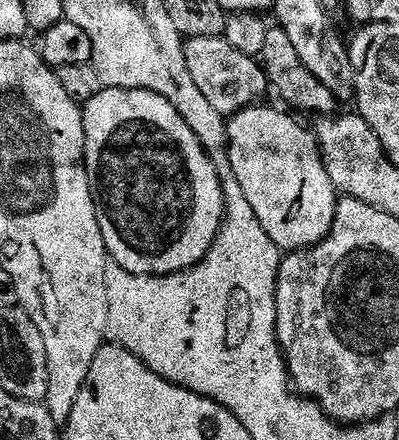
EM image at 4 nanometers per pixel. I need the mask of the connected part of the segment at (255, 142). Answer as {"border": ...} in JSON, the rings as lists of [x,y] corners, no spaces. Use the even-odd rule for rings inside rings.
{"border":[[[251,106],[229,117],[226,155],[244,190],[244,198],[256,210],[260,226],[286,254],[319,244],[330,233],[340,196],[318,151],[317,139],[289,111]]]}

